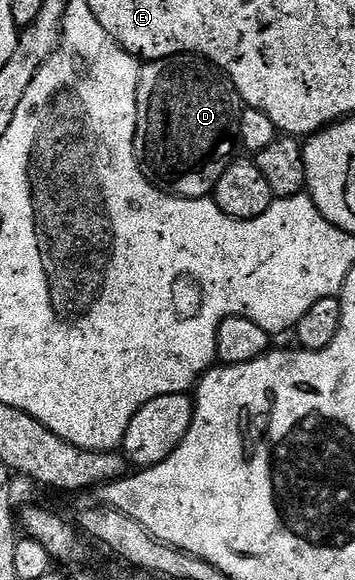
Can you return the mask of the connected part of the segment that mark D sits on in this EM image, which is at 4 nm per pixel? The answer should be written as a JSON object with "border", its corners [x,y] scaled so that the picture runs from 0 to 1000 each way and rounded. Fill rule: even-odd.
{"border":[[[487,95],[479,102],[434,102],[397,119],[386,148],[386,221],[375,255],[386,281],[420,314],[507,343],[575,343],[597,338],[617,305],[656,279],[673,260],[673,209],[685,179],[656,143],[586,102],[552,95]]]}

